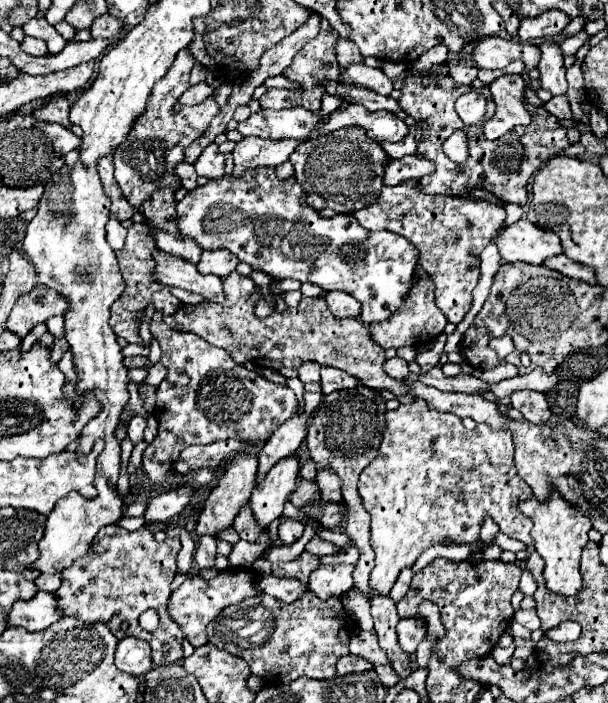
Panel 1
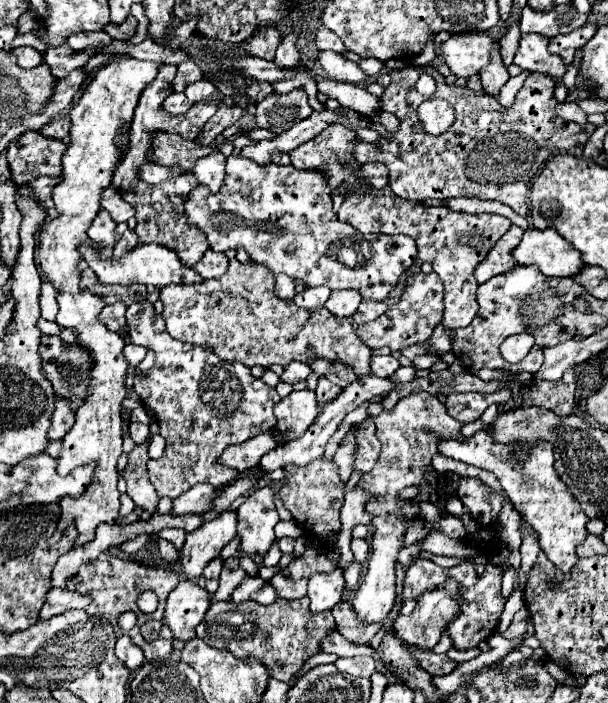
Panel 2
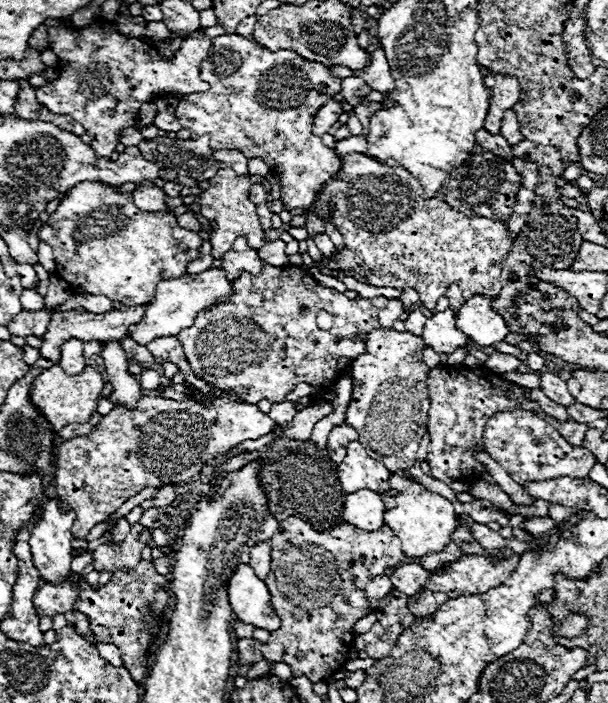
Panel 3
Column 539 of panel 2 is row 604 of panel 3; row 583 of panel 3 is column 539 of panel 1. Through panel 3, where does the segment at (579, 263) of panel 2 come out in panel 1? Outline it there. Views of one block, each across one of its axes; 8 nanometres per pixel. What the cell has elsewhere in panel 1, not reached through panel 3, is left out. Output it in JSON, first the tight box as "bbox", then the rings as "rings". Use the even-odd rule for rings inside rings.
{"bbox":[496,218,562,264],"rings":[[[526,218],[498,230],[496,246],[506,262],[542,264],[546,258],[562,254],[560,240],[552,232],[536,228]]]}

